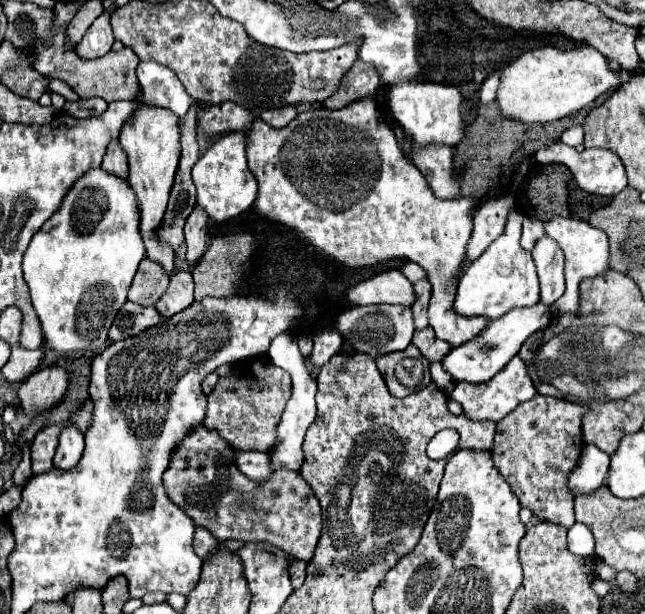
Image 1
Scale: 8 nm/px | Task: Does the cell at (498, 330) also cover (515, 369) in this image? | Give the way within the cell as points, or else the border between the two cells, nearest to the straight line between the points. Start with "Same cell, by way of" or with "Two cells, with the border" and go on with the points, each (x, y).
Two cells, with the border (456, 382), (468, 381), (472, 384), (486, 383), (487, 381), (490, 381), (500, 370), (503, 370), (505, 368), (505, 365), (513, 357), (518, 356)

